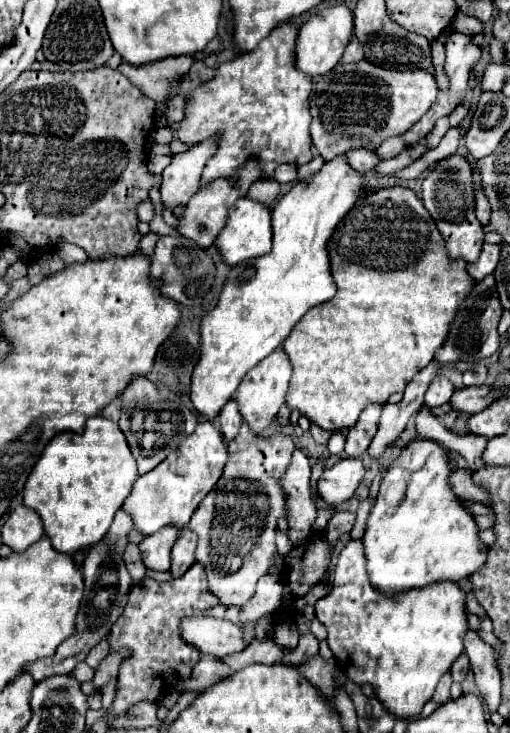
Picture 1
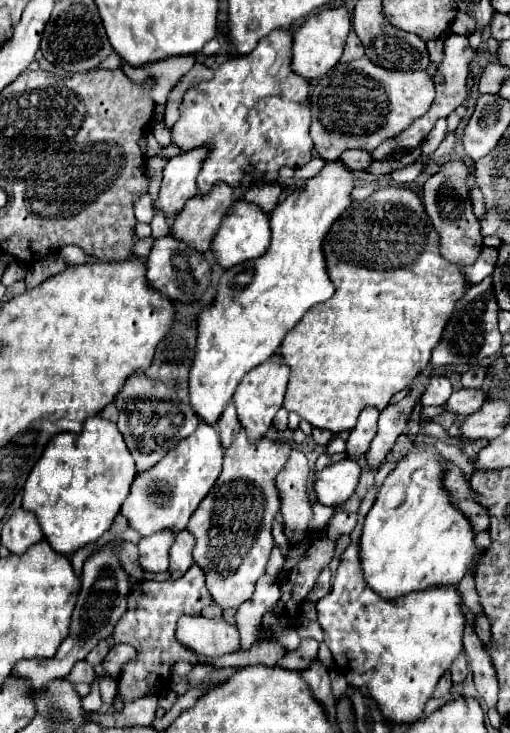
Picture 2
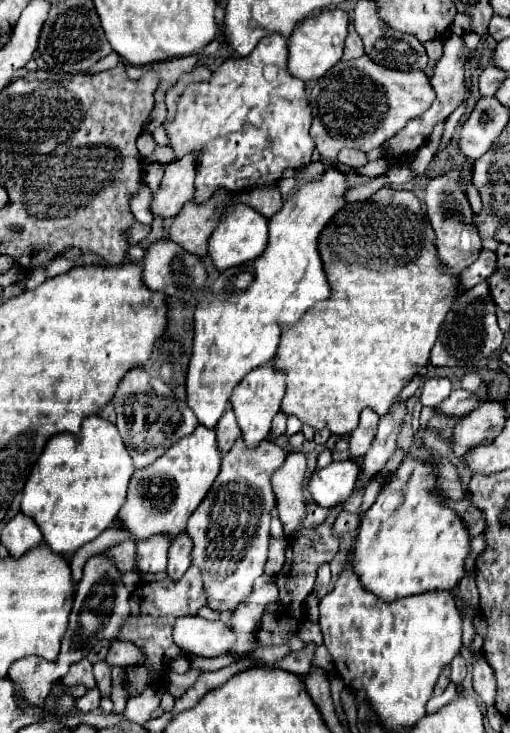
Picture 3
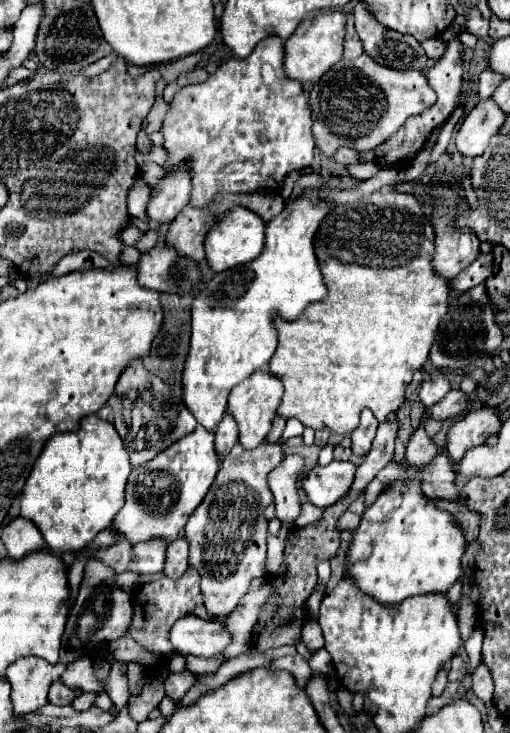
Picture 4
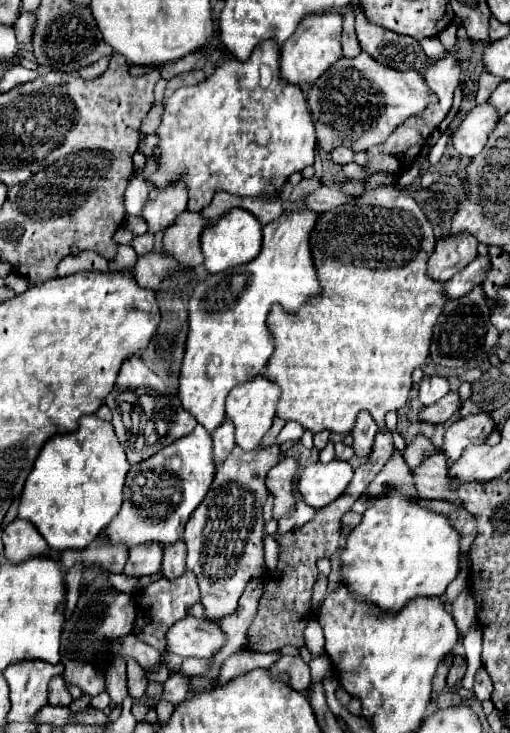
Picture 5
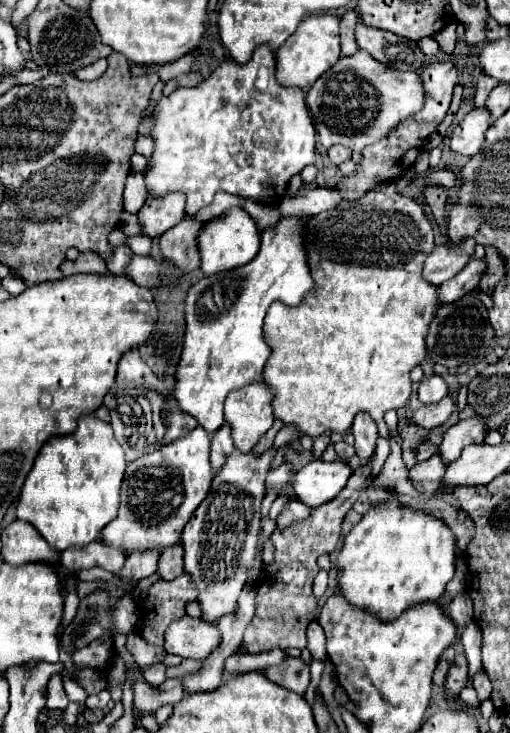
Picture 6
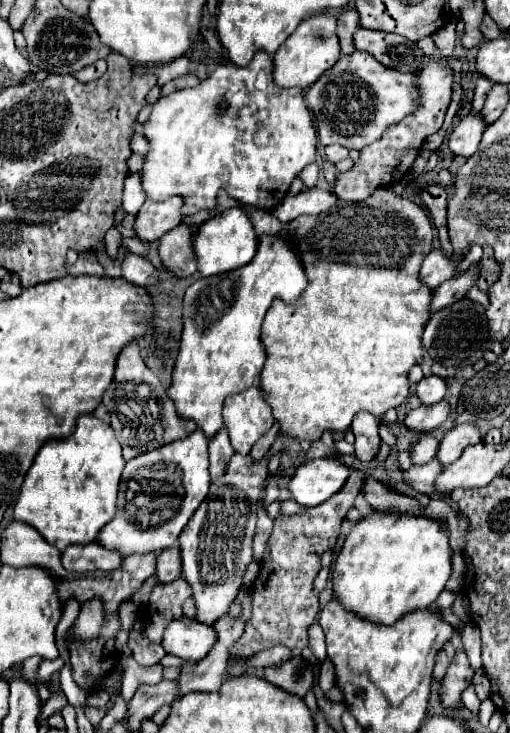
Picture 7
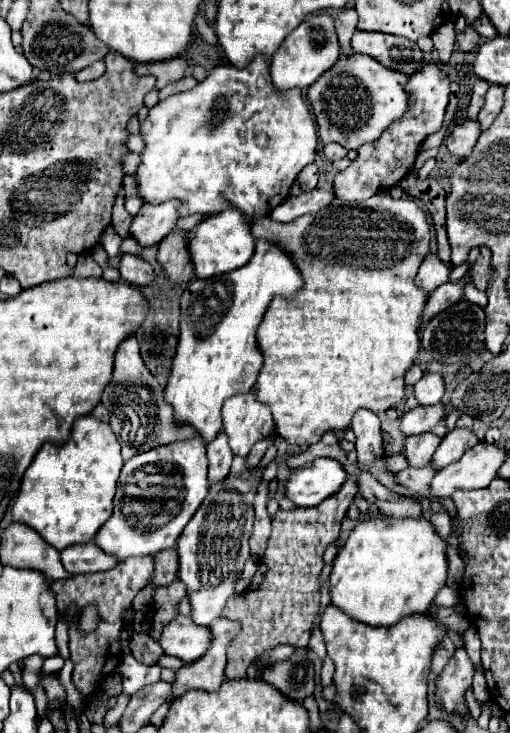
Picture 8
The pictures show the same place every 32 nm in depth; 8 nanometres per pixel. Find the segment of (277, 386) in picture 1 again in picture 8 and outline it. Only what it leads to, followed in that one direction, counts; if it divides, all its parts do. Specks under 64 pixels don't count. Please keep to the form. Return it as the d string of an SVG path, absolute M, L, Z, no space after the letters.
M256 390L228 398L222 408L222 420L228 444L238 456L248 456L254 442L266 438L274 430L272 412L268 406L260 404Z

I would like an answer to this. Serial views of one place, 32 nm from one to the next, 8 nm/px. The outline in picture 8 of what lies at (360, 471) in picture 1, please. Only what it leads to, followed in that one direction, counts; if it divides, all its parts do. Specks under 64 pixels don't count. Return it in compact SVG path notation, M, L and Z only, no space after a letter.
M316 458L292 472L286 480L286 494L296 506L316 506L338 492L346 478L348 472L338 460Z

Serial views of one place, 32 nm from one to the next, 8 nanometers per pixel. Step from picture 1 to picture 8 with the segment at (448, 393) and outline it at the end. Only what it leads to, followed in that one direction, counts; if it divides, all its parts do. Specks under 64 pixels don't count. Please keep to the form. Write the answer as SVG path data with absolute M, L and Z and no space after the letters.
M424 374L416 384L414 384L414 396L422 406L438 404L444 396L444 380L440 374Z

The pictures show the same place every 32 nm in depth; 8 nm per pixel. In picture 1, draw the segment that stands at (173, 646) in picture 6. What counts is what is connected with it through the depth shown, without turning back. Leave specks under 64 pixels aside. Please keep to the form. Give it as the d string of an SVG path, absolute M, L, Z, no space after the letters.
M196 616L182 620L182 638L196 646L202 654L218 658L238 654L248 648L244 632L230 620L218 620L210 616Z

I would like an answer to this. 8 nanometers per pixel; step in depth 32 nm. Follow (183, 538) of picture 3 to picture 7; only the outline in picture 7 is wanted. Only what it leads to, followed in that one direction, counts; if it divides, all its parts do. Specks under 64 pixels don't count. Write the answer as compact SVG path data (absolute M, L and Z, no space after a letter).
M166 548L158 554L156 576L160 582L172 582L180 576L180 548Z

